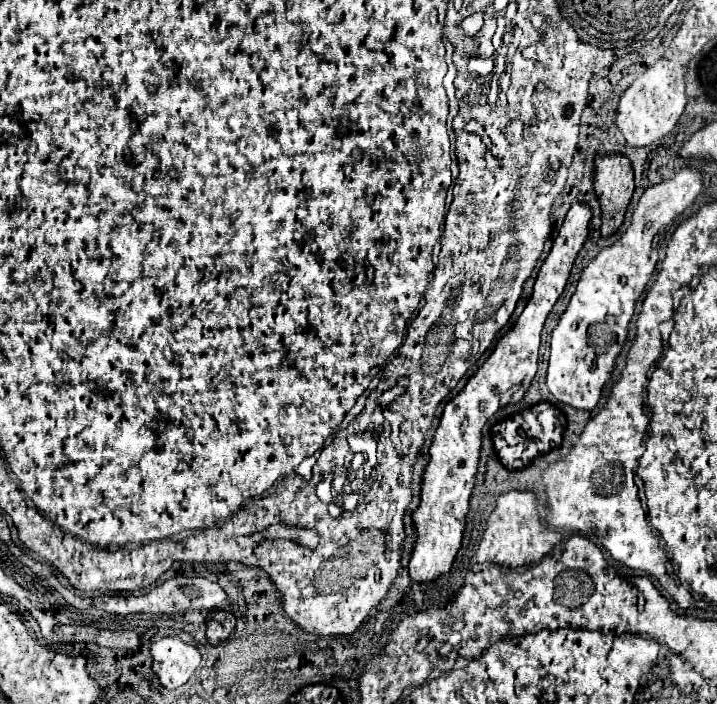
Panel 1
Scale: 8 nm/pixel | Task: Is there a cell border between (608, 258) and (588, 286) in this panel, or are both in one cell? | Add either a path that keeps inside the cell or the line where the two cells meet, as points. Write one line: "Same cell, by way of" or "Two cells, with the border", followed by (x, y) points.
Same cell, by way of (591, 270)

